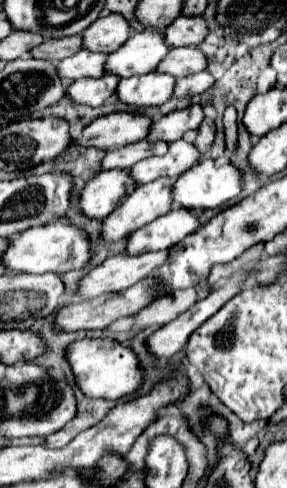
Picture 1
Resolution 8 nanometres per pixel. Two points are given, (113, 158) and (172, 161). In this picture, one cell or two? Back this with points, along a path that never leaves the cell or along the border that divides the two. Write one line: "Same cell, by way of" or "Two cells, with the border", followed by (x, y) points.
Two cells, with the border (129, 170), (130, 167), (139, 163), (142, 159), (165, 155), (168, 152), (169, 144)

